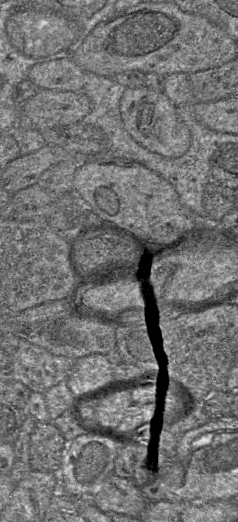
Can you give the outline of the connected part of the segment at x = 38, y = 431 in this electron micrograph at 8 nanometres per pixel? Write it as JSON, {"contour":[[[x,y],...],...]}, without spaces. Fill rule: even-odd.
{"contour":[[[37,422],[30,438],[31,471],[58,473],[64,450],[65,439],[53,422]]]}

